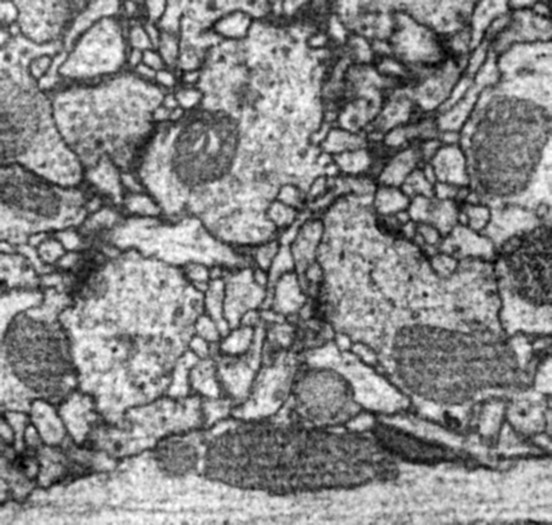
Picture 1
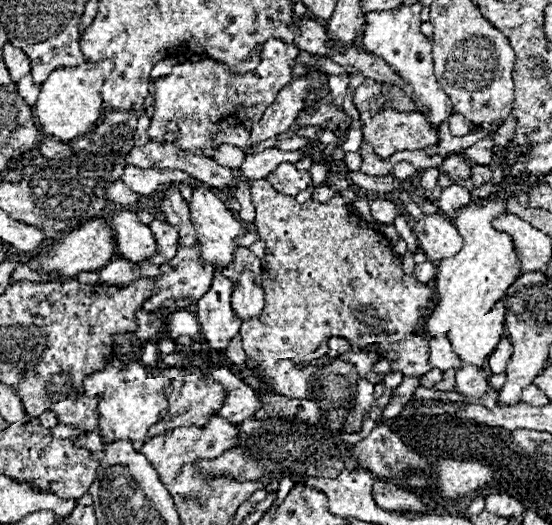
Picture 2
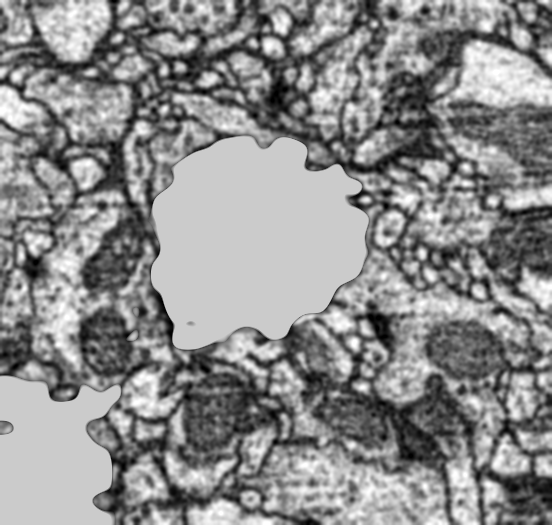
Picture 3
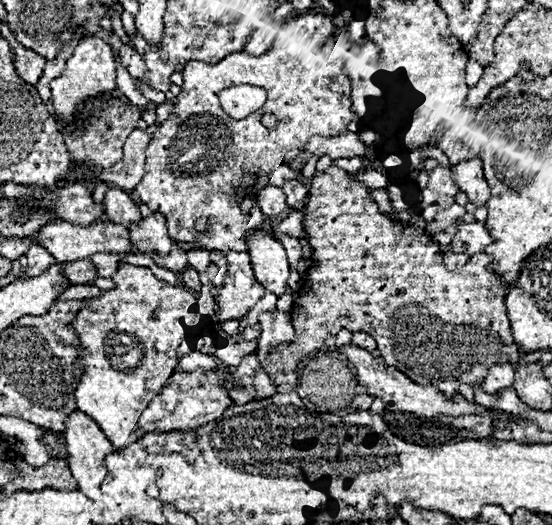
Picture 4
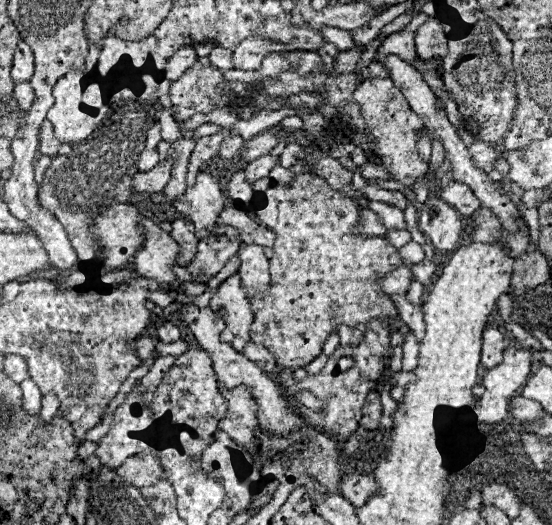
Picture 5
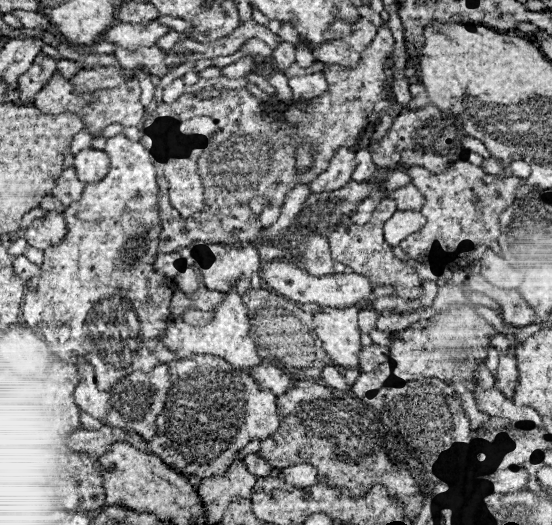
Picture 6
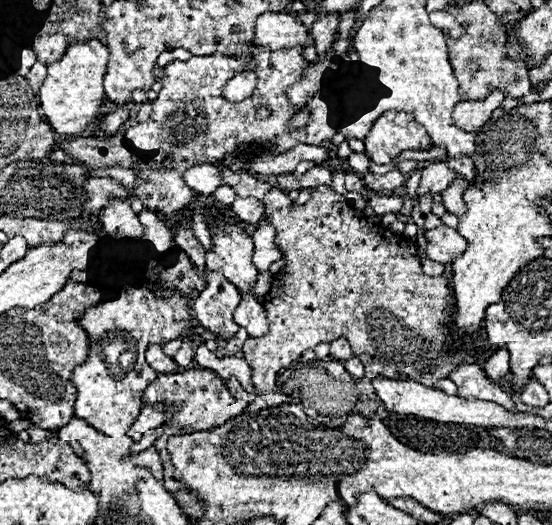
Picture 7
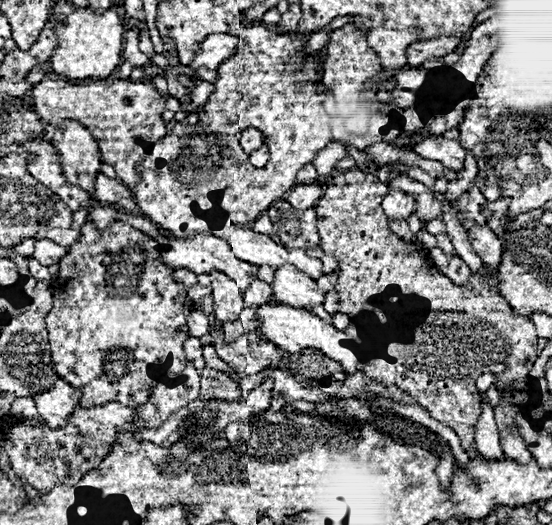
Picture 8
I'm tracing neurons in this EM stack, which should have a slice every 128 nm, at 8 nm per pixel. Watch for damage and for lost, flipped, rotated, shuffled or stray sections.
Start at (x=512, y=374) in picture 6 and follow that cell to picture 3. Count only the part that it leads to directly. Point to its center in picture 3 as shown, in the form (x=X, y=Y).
(x=523, y=400)

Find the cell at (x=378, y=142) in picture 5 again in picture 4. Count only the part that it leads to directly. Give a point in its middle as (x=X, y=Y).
(x=416, y=133)

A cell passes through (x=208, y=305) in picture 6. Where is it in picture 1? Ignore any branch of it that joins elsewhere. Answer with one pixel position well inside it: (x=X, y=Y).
(x=240, y=341)

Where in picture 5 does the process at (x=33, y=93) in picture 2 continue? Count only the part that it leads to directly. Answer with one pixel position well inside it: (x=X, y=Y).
(x=24, y=95)

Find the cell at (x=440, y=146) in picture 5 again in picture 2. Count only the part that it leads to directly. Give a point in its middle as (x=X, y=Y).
(x=431, y=175)

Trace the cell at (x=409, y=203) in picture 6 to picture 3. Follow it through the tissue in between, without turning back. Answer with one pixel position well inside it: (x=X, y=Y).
(x=401, y=196)

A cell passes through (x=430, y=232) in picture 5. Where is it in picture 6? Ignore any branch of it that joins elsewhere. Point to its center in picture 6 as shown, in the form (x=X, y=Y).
(x=496, y=269)

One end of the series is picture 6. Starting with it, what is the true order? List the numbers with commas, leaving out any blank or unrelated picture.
6, 3, 8, 1, 4, 7, 2, 5

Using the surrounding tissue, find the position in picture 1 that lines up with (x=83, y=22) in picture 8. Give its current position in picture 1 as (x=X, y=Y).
(x=90, y=16)

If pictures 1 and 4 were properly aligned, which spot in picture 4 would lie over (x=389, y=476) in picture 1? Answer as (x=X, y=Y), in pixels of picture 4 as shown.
(x=391, y=463)

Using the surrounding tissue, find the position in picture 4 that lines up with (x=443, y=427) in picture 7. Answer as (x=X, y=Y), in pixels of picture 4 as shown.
(x=443, y=422)

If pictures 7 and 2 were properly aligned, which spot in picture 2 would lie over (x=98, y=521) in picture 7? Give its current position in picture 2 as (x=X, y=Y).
(x=99, y=519)

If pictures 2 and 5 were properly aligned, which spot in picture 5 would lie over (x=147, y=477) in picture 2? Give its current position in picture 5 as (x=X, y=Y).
(x=137, y=480)

